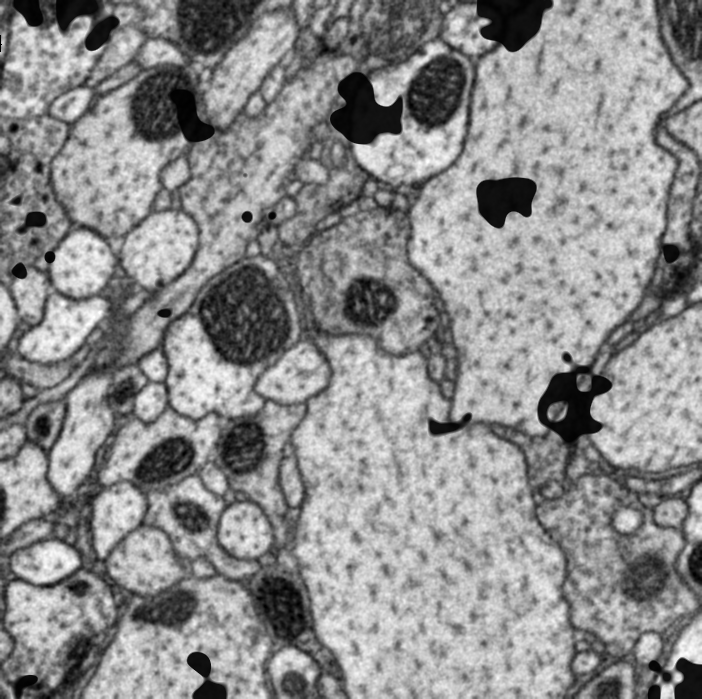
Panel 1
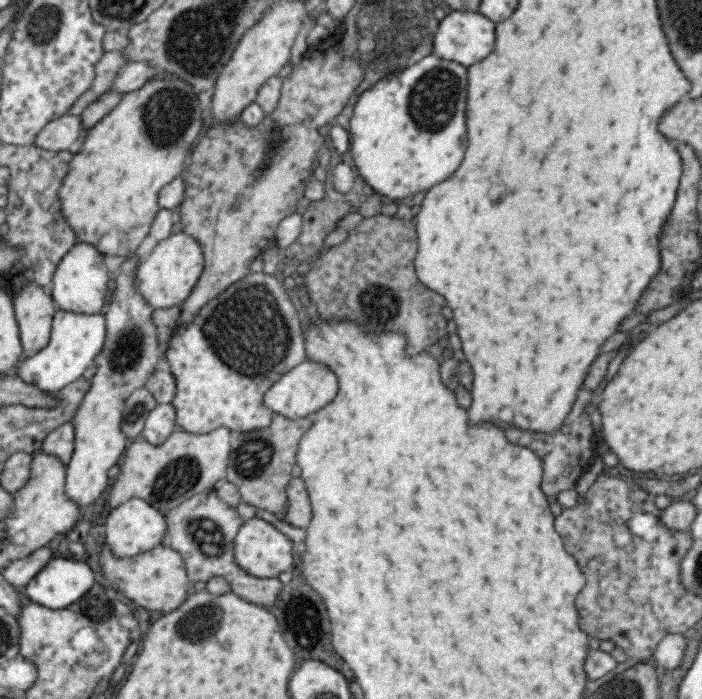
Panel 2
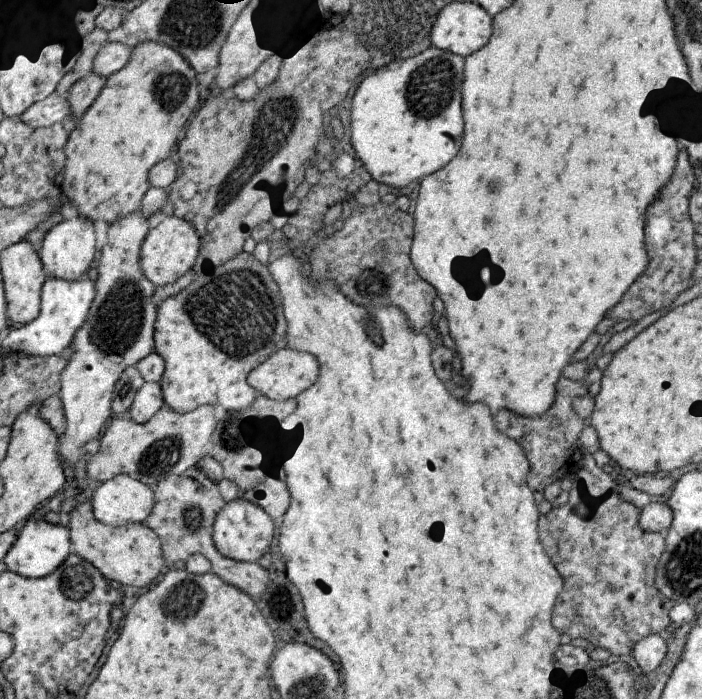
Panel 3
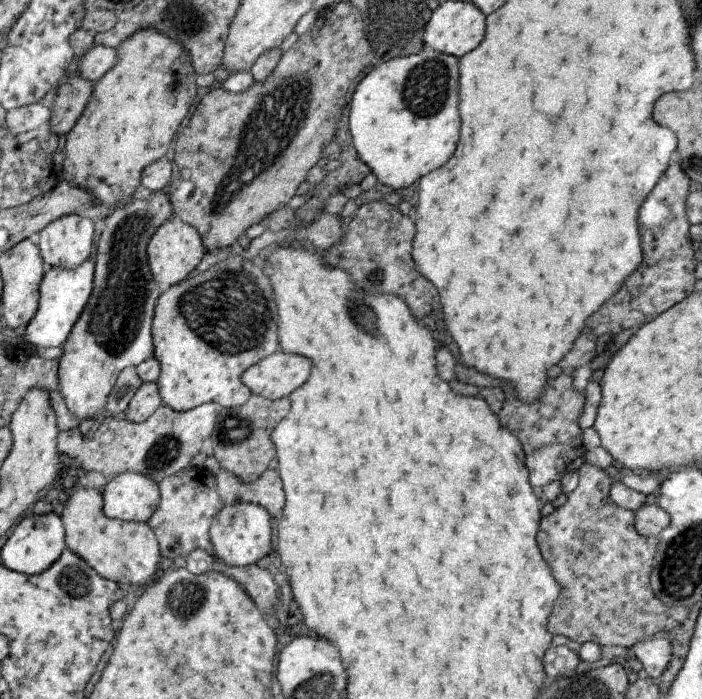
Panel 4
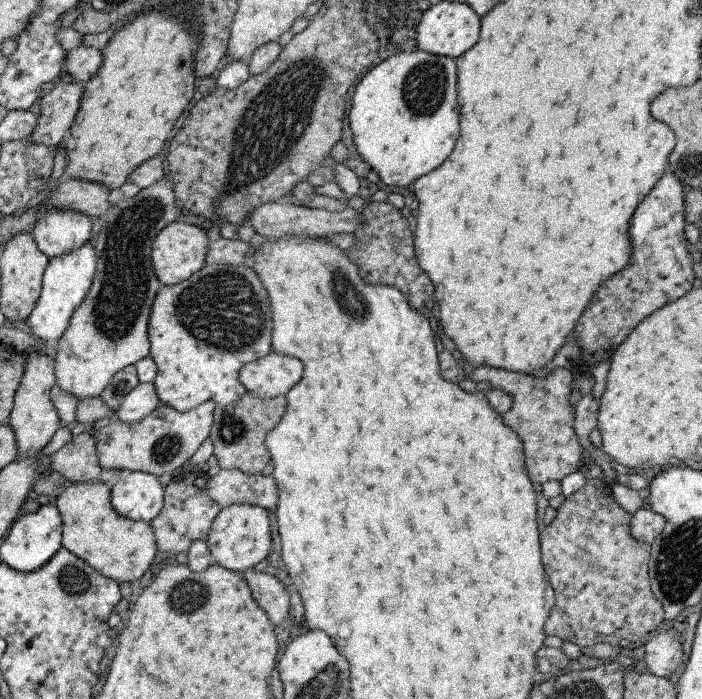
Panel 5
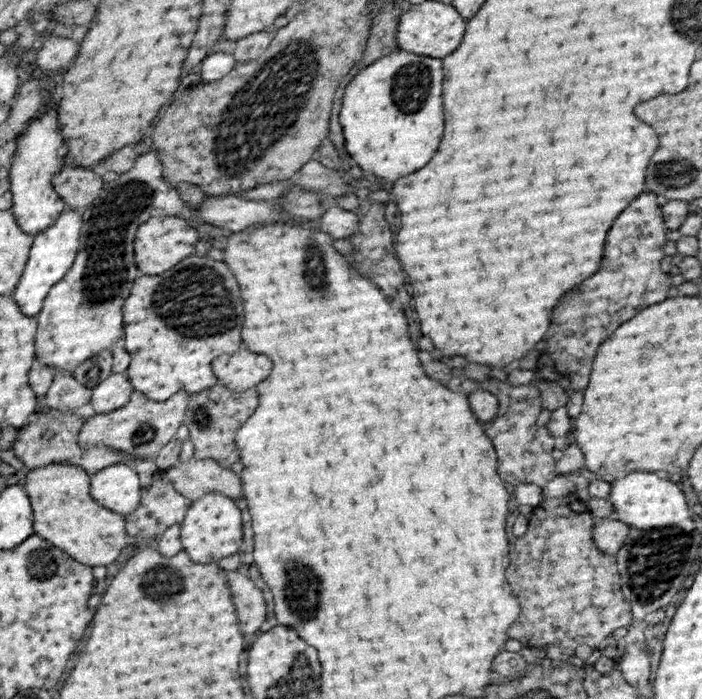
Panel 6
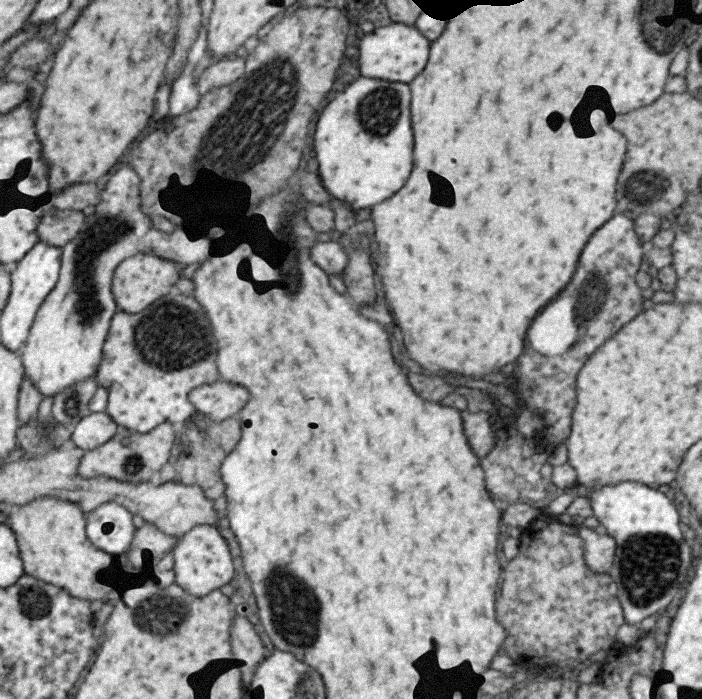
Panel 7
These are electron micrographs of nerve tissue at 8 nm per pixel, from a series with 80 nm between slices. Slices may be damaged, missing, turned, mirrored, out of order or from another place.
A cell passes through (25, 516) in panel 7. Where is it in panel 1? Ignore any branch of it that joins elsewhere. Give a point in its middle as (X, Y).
(144, 563)

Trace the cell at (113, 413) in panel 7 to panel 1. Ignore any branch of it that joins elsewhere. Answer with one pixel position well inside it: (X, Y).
(243, 319)

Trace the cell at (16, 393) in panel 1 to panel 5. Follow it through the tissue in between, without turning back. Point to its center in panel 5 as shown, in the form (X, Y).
(3, 369)

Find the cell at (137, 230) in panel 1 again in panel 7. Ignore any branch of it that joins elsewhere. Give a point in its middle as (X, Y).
(139, 281)

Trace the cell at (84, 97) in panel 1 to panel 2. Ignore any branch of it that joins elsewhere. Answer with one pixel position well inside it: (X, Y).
(61, 134)

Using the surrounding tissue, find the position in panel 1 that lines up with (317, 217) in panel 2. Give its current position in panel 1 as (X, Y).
(313, 202)

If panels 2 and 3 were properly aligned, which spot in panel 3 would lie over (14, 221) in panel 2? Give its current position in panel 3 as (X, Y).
(10, 194)

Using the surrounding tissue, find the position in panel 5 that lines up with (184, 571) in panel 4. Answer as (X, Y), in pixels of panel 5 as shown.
(184, 571)

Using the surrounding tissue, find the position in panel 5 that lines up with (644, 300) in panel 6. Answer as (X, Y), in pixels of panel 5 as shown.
(665, 291)

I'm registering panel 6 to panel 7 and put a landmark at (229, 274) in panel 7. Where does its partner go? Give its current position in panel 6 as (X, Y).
(250, 243)

